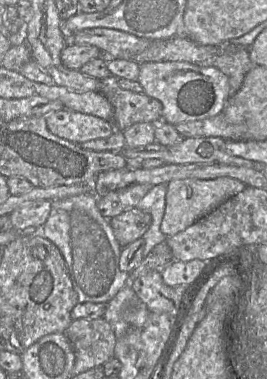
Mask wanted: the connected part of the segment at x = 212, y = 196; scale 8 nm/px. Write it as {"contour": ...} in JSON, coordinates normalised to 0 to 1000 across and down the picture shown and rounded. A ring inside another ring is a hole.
{"contour":[[[865,467],[805,472],[663,472],[625,485],[618,559],[603,588],[603,607],[625,623],[648,623],[775,567],[850,525],[918,499],[918,485]]]}

